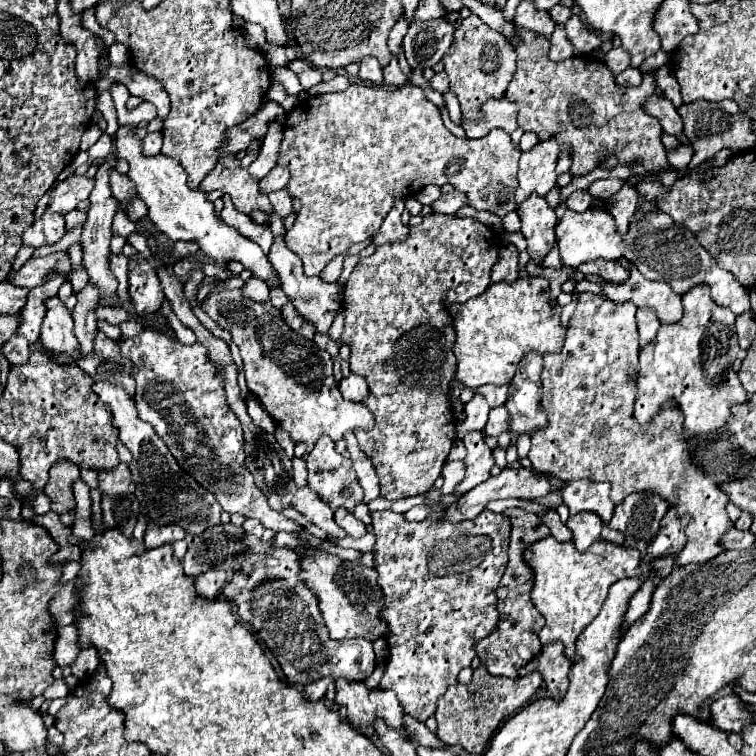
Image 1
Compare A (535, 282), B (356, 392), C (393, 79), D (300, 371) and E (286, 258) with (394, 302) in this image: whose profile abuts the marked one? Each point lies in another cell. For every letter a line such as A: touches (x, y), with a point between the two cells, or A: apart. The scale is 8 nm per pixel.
A: touches (454, 329)
B: touches (365, 381)
C: apart
D: touches (373, 419)
E: touches (342, 296)

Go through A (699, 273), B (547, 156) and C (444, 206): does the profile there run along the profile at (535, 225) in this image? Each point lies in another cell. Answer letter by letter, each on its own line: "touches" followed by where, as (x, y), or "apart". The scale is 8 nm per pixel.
A: touches (555, 234)
B: touches (532, 194)
C: apart

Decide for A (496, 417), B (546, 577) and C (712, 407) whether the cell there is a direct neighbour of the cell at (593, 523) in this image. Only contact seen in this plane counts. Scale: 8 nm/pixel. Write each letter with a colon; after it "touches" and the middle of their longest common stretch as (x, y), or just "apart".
A: apart
B: touches (586, 549)
C: apart

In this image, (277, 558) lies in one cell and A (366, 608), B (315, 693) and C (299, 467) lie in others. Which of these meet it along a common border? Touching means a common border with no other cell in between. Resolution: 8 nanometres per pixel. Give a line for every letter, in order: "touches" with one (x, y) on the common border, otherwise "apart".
A: touches (321, 612)
B: touches (320, 678)
C: apart

